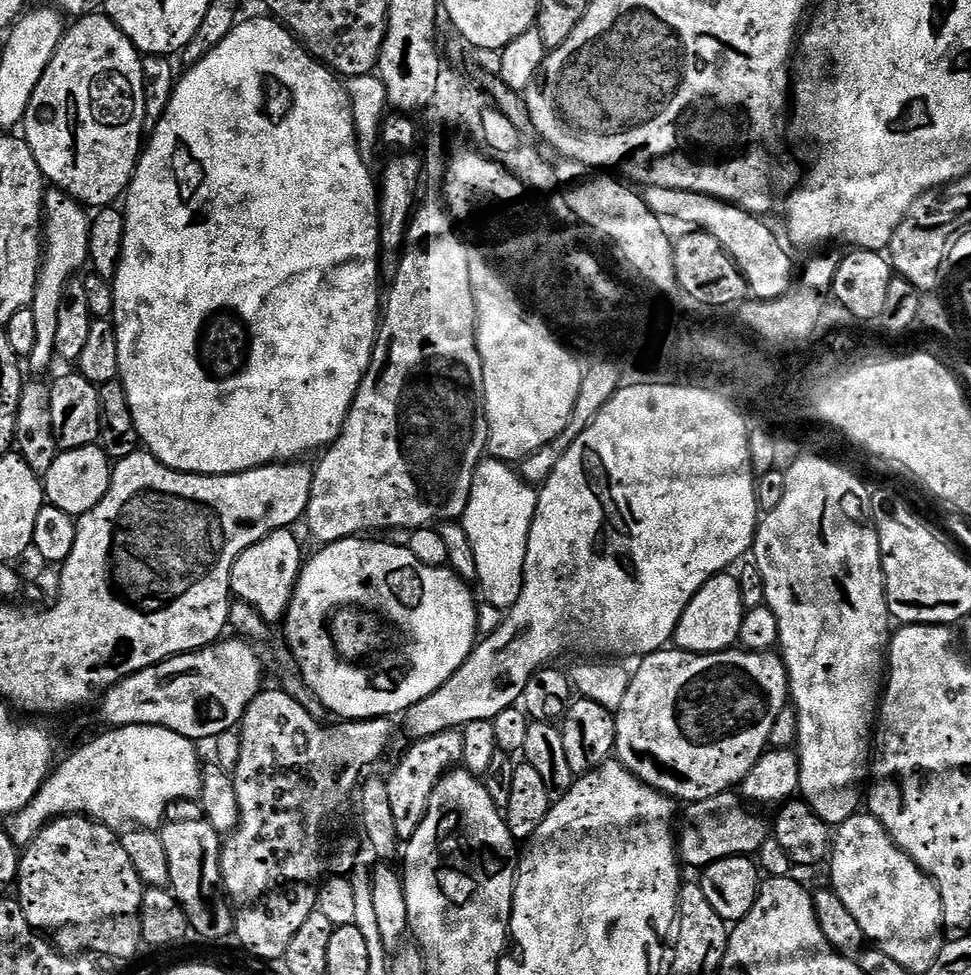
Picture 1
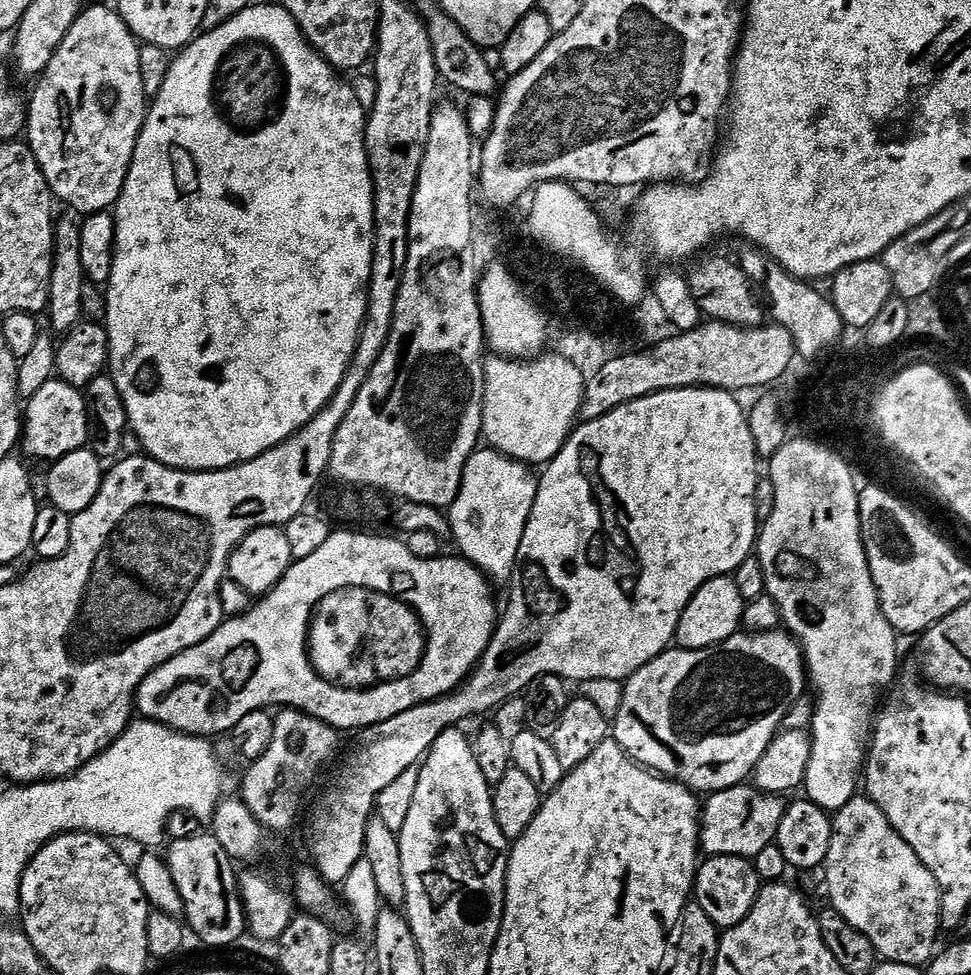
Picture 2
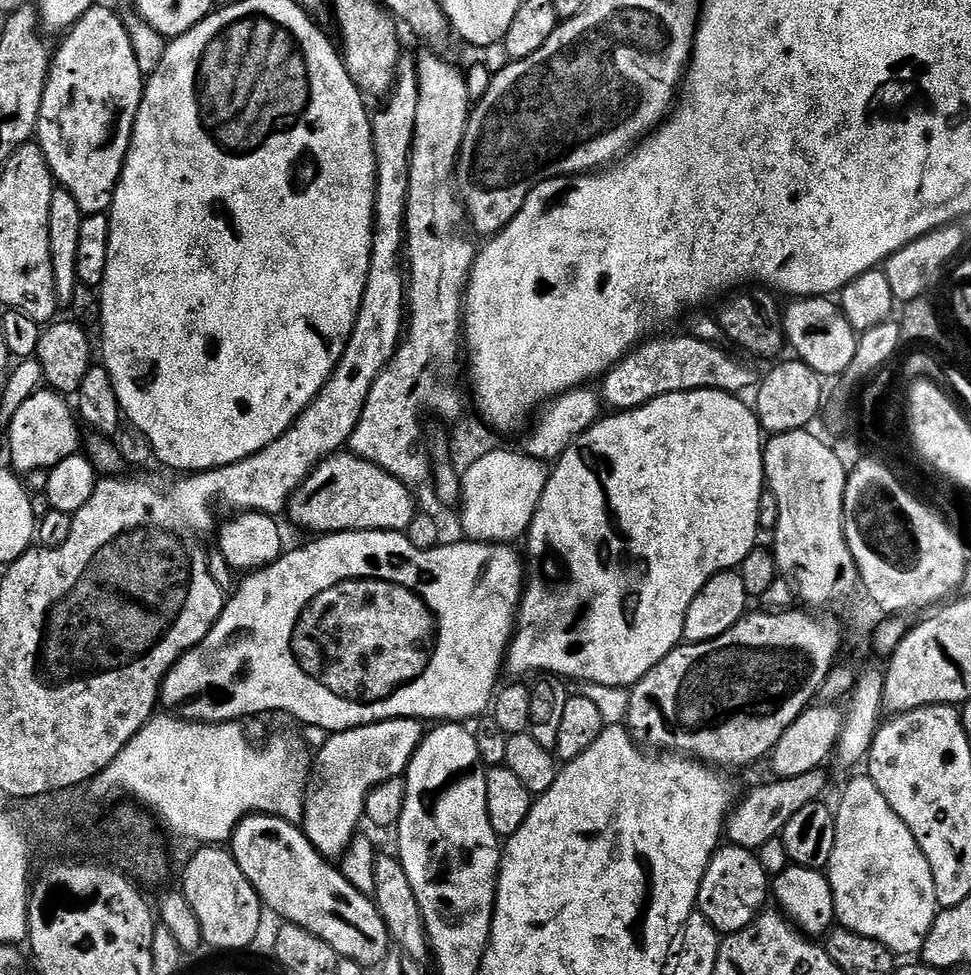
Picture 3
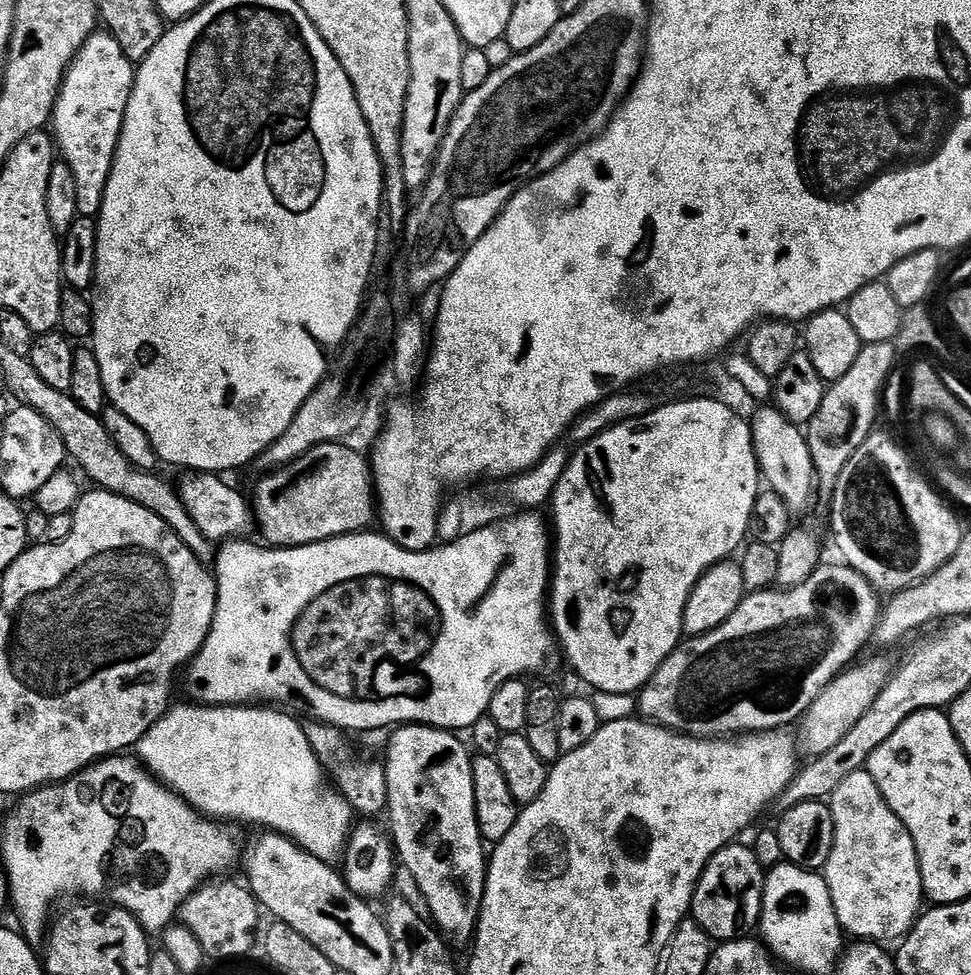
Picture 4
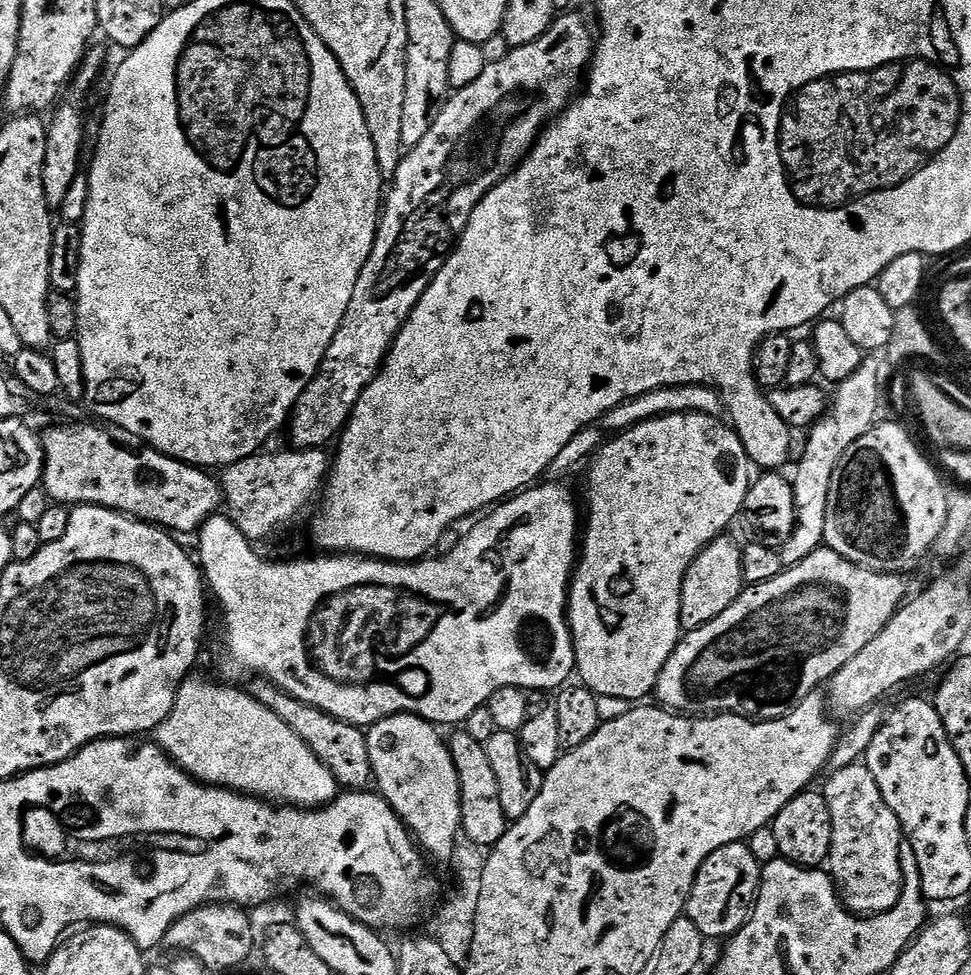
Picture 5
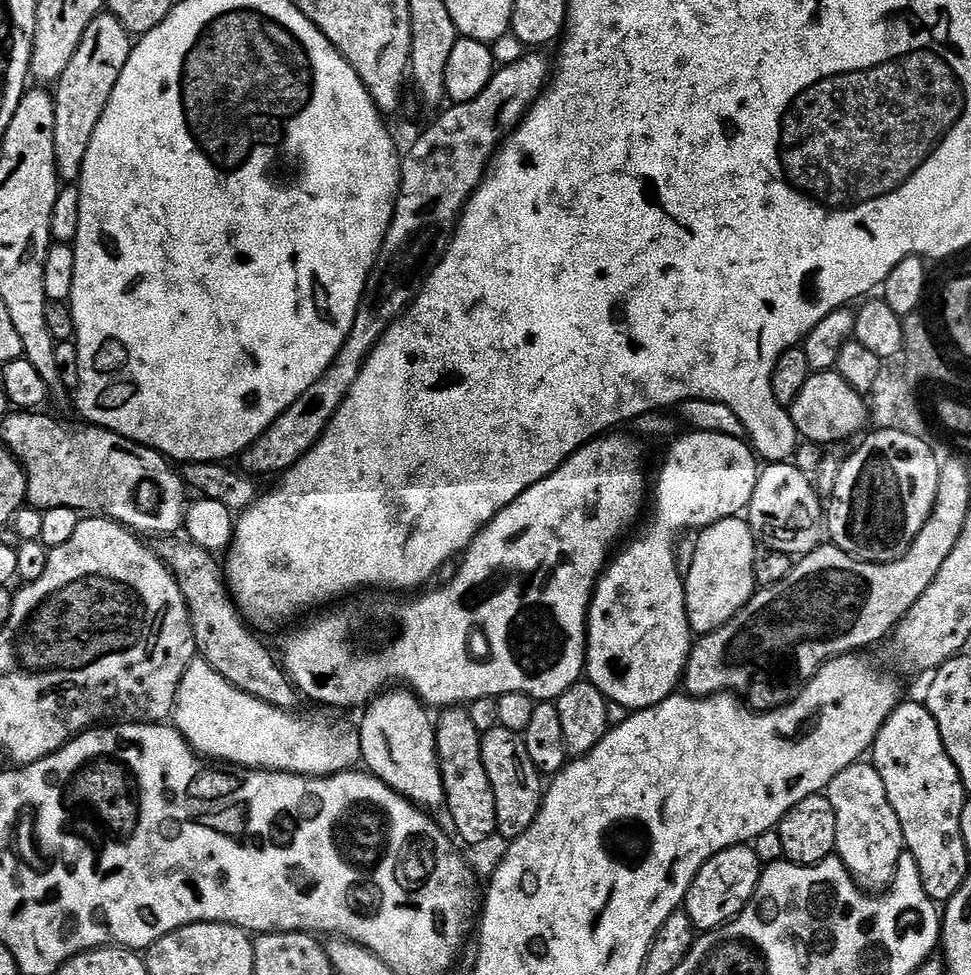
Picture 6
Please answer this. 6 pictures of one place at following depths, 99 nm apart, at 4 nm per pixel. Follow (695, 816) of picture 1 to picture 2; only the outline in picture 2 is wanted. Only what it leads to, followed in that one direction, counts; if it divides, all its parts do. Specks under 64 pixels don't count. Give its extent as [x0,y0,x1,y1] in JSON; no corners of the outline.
[700,783,786,860]

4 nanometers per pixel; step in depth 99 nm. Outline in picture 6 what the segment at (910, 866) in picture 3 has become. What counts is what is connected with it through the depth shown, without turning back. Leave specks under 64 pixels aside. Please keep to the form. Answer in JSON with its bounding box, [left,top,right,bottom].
[826,762,905,894]

